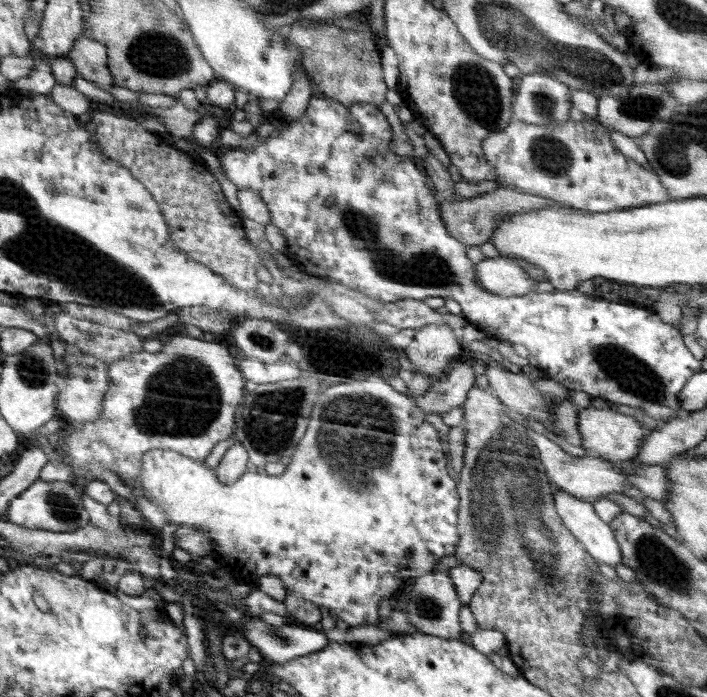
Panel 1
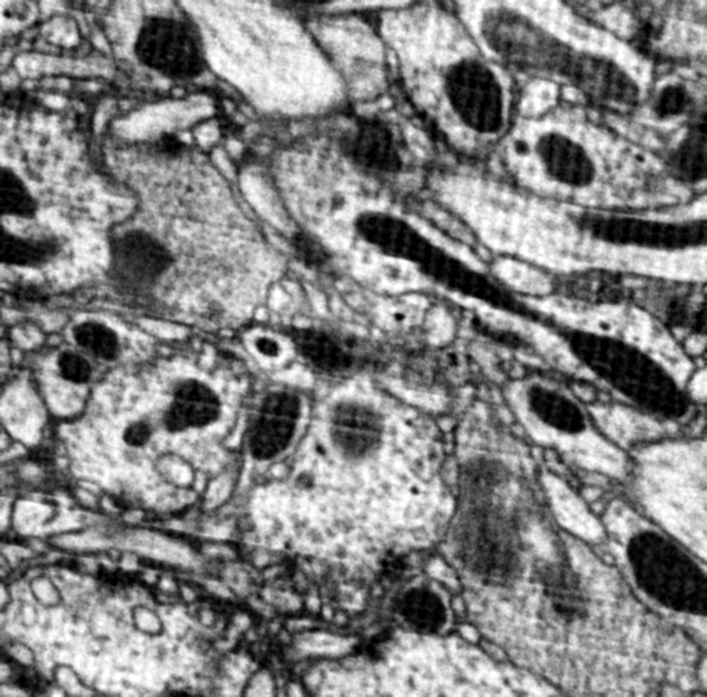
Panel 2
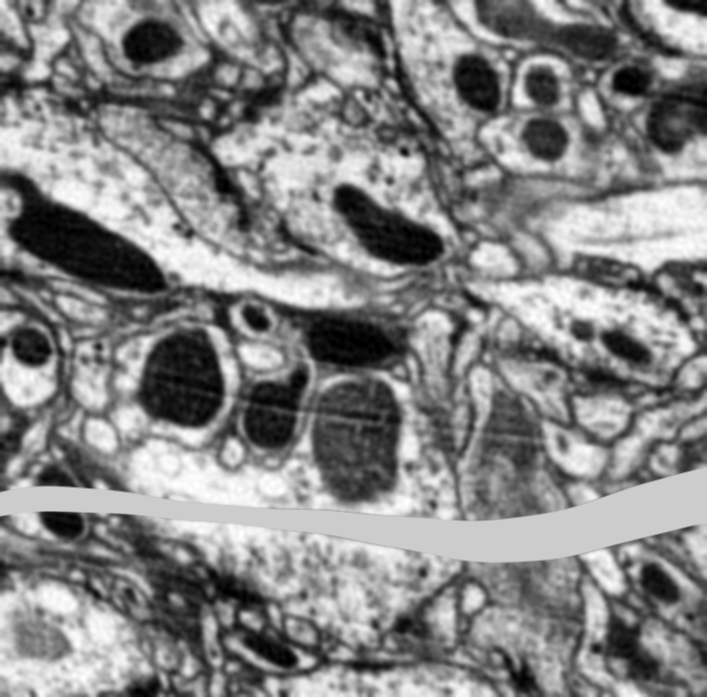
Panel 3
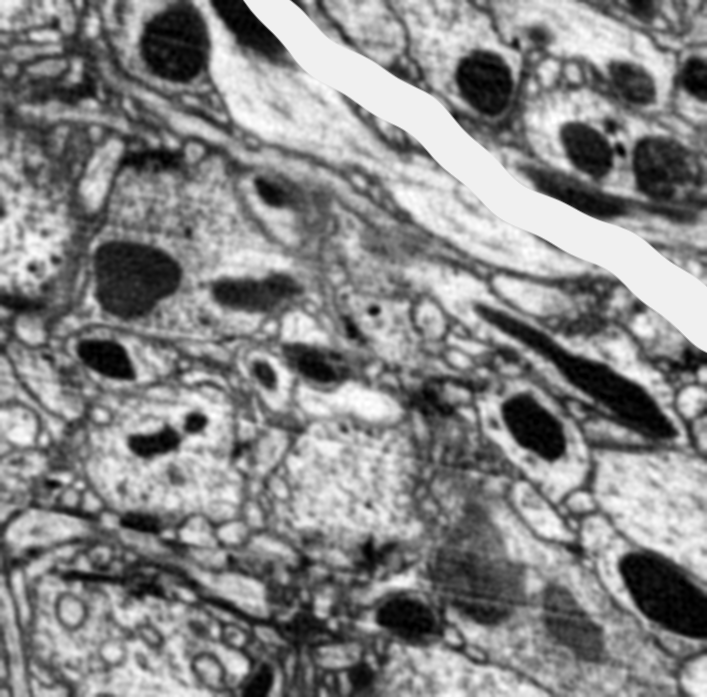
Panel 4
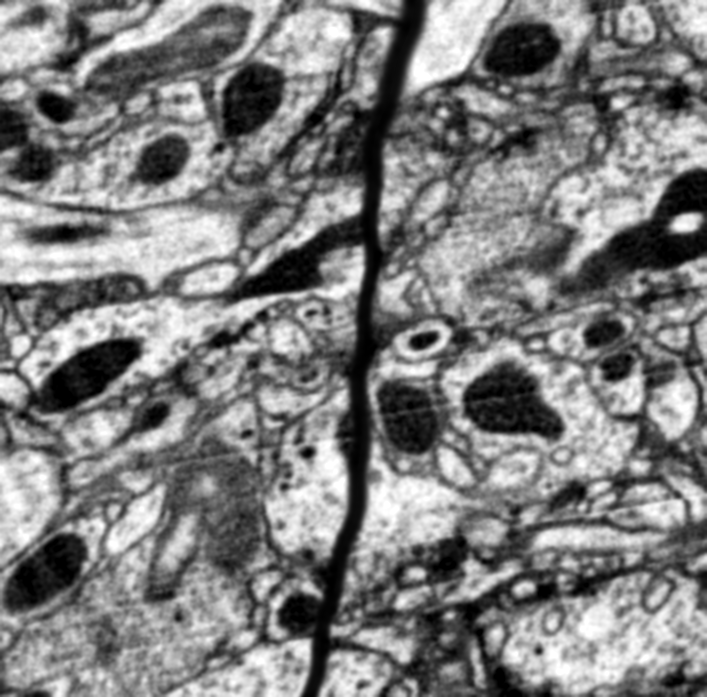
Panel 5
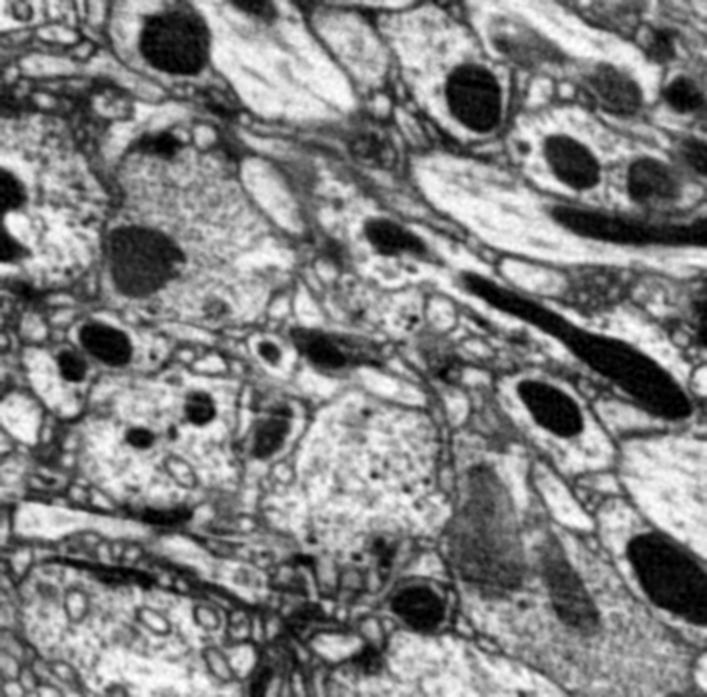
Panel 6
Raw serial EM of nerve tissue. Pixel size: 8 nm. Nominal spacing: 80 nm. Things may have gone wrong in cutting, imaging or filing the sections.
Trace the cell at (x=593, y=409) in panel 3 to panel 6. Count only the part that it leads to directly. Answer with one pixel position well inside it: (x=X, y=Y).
(x=619, y=418)

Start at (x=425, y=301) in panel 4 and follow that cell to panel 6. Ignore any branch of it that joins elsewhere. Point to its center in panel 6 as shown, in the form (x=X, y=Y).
(x=440, y=311)

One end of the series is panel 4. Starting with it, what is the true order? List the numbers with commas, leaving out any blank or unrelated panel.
4, 6, 2, 5, 1, 3

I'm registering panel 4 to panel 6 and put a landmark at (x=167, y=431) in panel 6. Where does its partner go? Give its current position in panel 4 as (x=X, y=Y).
(x=163, y=437)

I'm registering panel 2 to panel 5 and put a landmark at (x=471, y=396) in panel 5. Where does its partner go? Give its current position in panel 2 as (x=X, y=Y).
(x=214, y=400)

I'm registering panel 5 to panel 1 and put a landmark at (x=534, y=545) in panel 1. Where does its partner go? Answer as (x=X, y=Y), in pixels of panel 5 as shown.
(x=183, y=547)

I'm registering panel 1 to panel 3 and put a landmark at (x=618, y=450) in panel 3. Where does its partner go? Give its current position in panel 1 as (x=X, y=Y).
(x=618, y=476)

